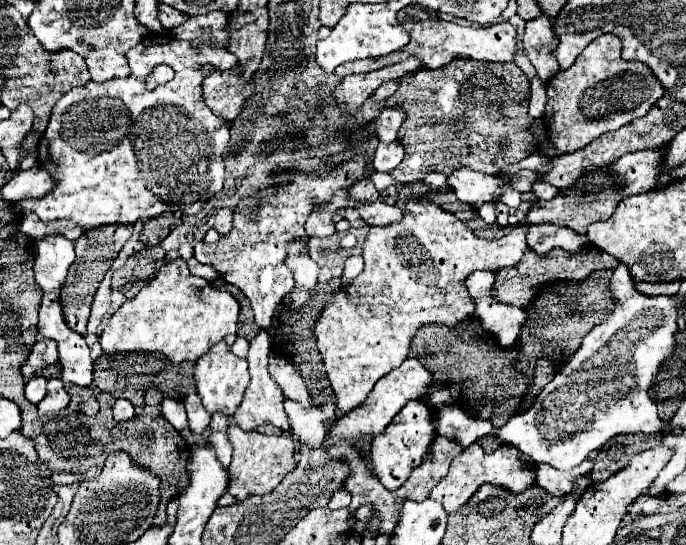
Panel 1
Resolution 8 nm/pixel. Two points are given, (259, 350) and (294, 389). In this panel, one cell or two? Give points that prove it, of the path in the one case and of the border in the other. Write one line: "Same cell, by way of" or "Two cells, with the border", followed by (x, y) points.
Two cells, with the border (273, 352), (270, 353), (268, 359), (268, 371), (271, 378), (274, 378), (279, 388), (281, 388), (284, 398)

